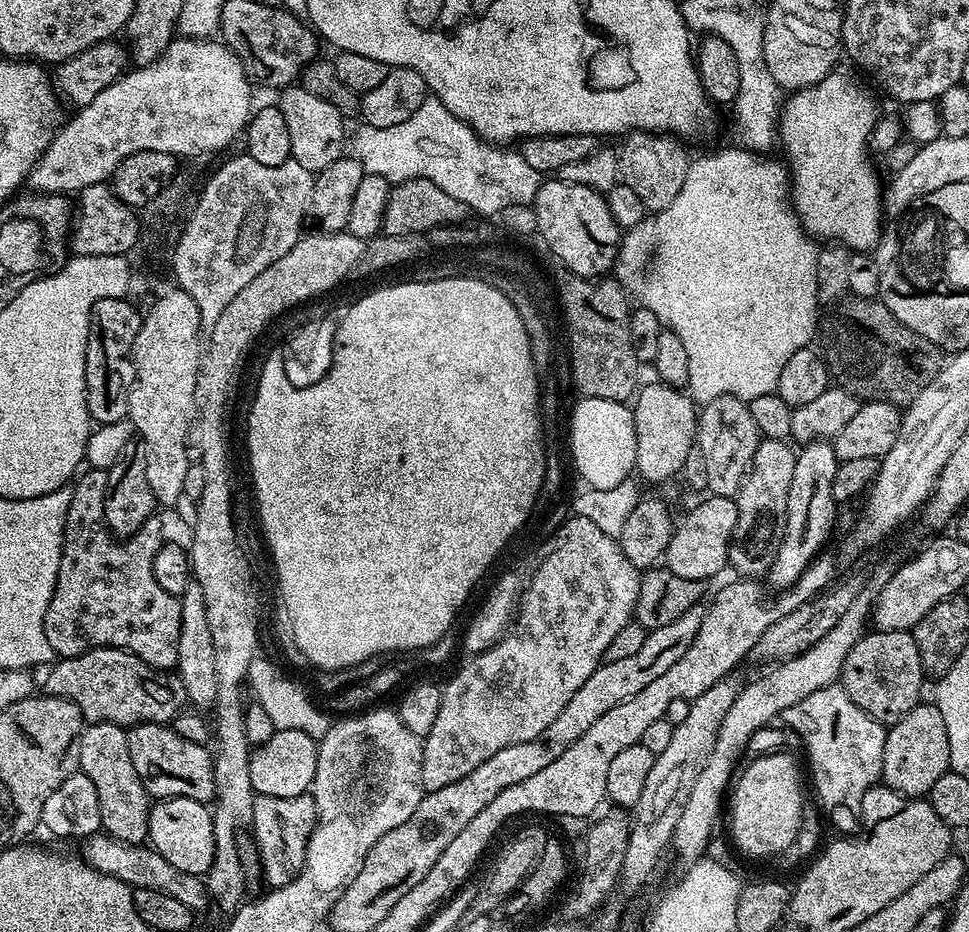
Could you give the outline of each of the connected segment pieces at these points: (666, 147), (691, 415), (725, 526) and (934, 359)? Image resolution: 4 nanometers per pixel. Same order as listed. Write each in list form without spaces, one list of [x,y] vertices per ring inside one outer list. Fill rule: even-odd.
[[[630,132],[623,137],[624,145],[618,148],[620,158],[620,180],[635,190],[638,198],[642,198],[645,209],[649,213],[661,212],[682,190],[682,182],[686,179],[686,170],[690,163],[690,155],[683,148],[681,141],[672,134],[654,132]]]
[[[659,382],[645,383],[637,391],[631,405],[636,435],[636,467],[641,481],[664,484],[684,471],[686,454],[696,447],[698,408],[687,391]],[[645,387],[645,388],[644,388]],[[644,479],[644,480],[643,480]]]
[[[710,494],[702,499],[675,527],[664,556],[668,571],[678,574],[678,578],[708,582],[728,564],[728,544],[737,525],[737,504],[733,497],[728,496]]]
[[[849,294],[831,305],[829,312],[832,313],[818,324],[818,344],[820,340],[819,347],[828,366],[828,375],[861,402],[887,400],[897,406],[910,405],[939,374],[941,349],[914,334],[914,330],[902,326],[902,322],[886,310],[879,298]]]

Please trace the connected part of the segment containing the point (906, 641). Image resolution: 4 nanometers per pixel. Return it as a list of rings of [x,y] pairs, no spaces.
[[[869,631],[852,647],[850,654],[846,654],[839,683],[846,694],[850,694],[850,698],[854,698],[854,702],[879,724],[896,724],[903,716],[910,714],[912,707],[921,703],[920,691],[926,683],[915,635],[911,631]]]

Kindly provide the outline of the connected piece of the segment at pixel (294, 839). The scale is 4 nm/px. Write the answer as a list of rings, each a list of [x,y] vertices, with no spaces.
[[[257,795],[252,802],[251,835],[260,851],[260,867],[263,879],[268,879],[269,889],[286,886],[302,870],[306,858],[306,846],[316,825],[316,803],[311,795],[276,798]]]

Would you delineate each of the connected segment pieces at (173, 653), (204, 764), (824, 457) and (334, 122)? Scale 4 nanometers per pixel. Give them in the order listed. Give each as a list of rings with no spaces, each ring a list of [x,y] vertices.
[[[88,468],[81,471],[71,485],[70,510],[66,513],[64,527],[64,540],[68,546],[62,546],[62,550],[70,550],[74,556],[62,552],[66,556],[62,556],[58,566],[54,594],[44,619],[46,642],[50,642],[53,653],[60,658],[77,656],[95,648],[121,648],[134,653],[142,658],[142,662],[157,670],[175,669],[178,662],[178,634],[182,630],[180,601],[166,594],[166,590],[158,586],[158,578],[154,578],[154,558],[166,542],[164,524],[159,520],[159,515],[154,514],[132,536],[113,536],[104,517],[104,503],[110,487],[108,476],[105,469]]]
[[[138,724],[129,727],[127,734],[130,762],[134,762],[134,770],[138,770],[138,778],[142,778],[149,797],[156,800],[194,798],[203,804],[215,801],[213,753],[205,745],[189,742],[167,724]]]
[[[813,442],[797,451],[794,462],[794,478],[790,481],[790,494],[786,494],[786,530],[784,541],[778,546],[778,554],[766,573],[766,580],[783,590],[800,581],[800,575],[810,562],[821,555],[824,543],[836,524],[838,501],[832,496],[832,479],[838,461],[831,443]]]
[[[289,86],[279,93],[278,107],[282,110],[282,118],[286,118],[286,126],[290,129],[290,150],[292,159],[298,162],[298,166],[306,166],[314,174],[321,172],[326,166],[330,166],[335,160],[345,155],[346,136],[344,140],[345,117],[326,98],[318,98],[318,94],[310,94],[310,90],[299,86]]]

